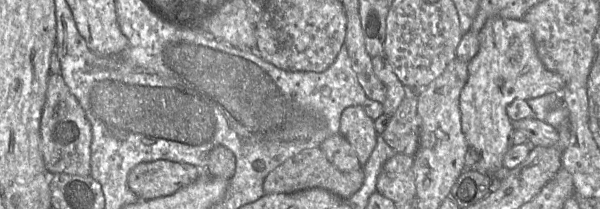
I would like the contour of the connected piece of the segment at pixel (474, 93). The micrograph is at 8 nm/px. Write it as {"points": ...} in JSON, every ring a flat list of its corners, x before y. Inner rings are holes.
{"points":[[493,17,486,21,478,34,479,50,468,62,468,78,460,92,459,108,461,113,461,128,466,142,470,148,475,149,479,155,479,161,473,169,479,173,493,176,503,167,503,157,513,145,513,121,506,113,507,106,516,99,529,100,547,94,561,94,565,82,555,72,549,71,540,60,530,25,523,19,507,19]]}

